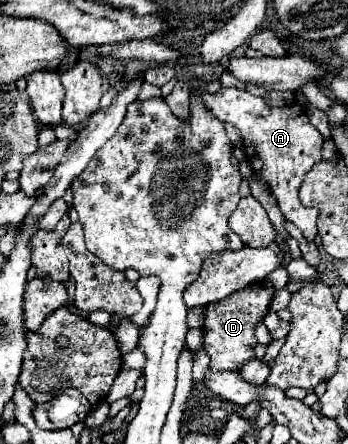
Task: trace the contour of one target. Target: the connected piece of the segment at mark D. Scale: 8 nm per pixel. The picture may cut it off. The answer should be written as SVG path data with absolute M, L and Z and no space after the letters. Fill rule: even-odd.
M269 282L249 284L227 298L205 306L205 322L203 322L203 342L205 352L211 356L213 370L237 370L243 362L255 358L255 326L263 322L269 312L275 288Z

